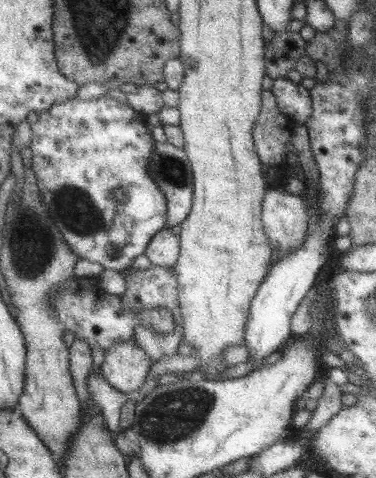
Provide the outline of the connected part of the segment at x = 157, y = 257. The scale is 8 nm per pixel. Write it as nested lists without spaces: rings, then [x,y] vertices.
[[[162,229],[150,239],[145,255],[154,266],[173,267],[180,254],[179,242],[178,235],[173,234],[170,229]]]

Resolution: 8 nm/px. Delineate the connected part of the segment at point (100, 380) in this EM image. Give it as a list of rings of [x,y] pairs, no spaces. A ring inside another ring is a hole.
[[[91,371],[87,376],[87,389],[91,400],[99,406],[108,429],[122,433],[120,427],[122,407],[129,401],[129,395],[116,390],[103,376],[101,371]]]

